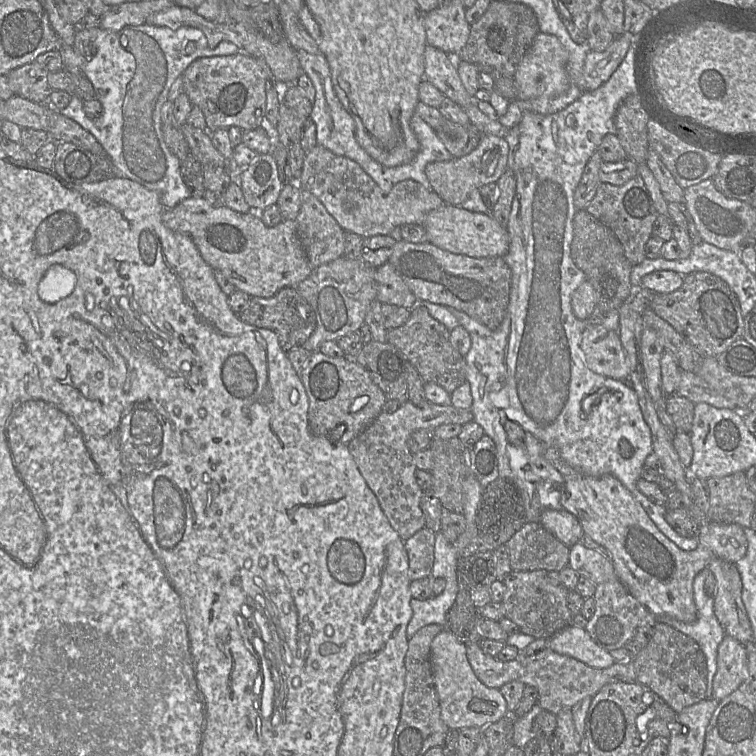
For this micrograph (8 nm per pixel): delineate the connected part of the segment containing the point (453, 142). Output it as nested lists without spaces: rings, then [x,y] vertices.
[[[445,120],[441,126],[433,129],[454,158],[471,153],[476,149],[483,136],[472,123],[461,125]]]

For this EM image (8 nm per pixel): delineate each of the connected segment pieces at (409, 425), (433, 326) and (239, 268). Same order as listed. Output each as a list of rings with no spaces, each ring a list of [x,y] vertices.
[[[408,400],[393,413],[382,411],[363,432],[349,442],[348,450],[360,474],[376,496],[390,525],[403,541],[425,527],[425,517],[420,508],[423,491],[416,482],[417,467],[408,448],[410,435],[419,429],[432,432],[442,424],[464,425],[473,419],[471,408],[458,409],[451,404],[438,405],[429,402],[416,406]]]
[[[425,306],[412,308],[405,324],[388,330],[387,343],[396,347],[404,355],[425,383],[436,383],[451,394],[466,381],[465,356],[461,355],[451,343],[450,330],[433,318]]]
[[[189,197],[173,208],[164,209],[162,221],[169,229],[189,236],[204,261],[214,270],[222,272],[237,290],[251,297],[270,298],[284,287],[294,287],[308,278],[313,268],[301,245],[296,222],[282,220],[277,226],[267,227],[257,213],[238,213],[225,205],[214,208],[204,198]]]

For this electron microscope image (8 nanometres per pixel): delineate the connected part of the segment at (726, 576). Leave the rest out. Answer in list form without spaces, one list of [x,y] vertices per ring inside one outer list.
[[[713,558],[707,568],[716,579],[714,612],[726,635],[732,636],[743,645],[753,642],[751,623],[742,600],[741,576],[735,563]]]

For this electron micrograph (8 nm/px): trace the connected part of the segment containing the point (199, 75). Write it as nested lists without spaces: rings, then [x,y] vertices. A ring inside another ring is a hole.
[[[243,53],[198,58],[181,77],[184,93],[203,112],[209,133],[232,126],[242,131],[266,126],[266,77],[257,58]]]

